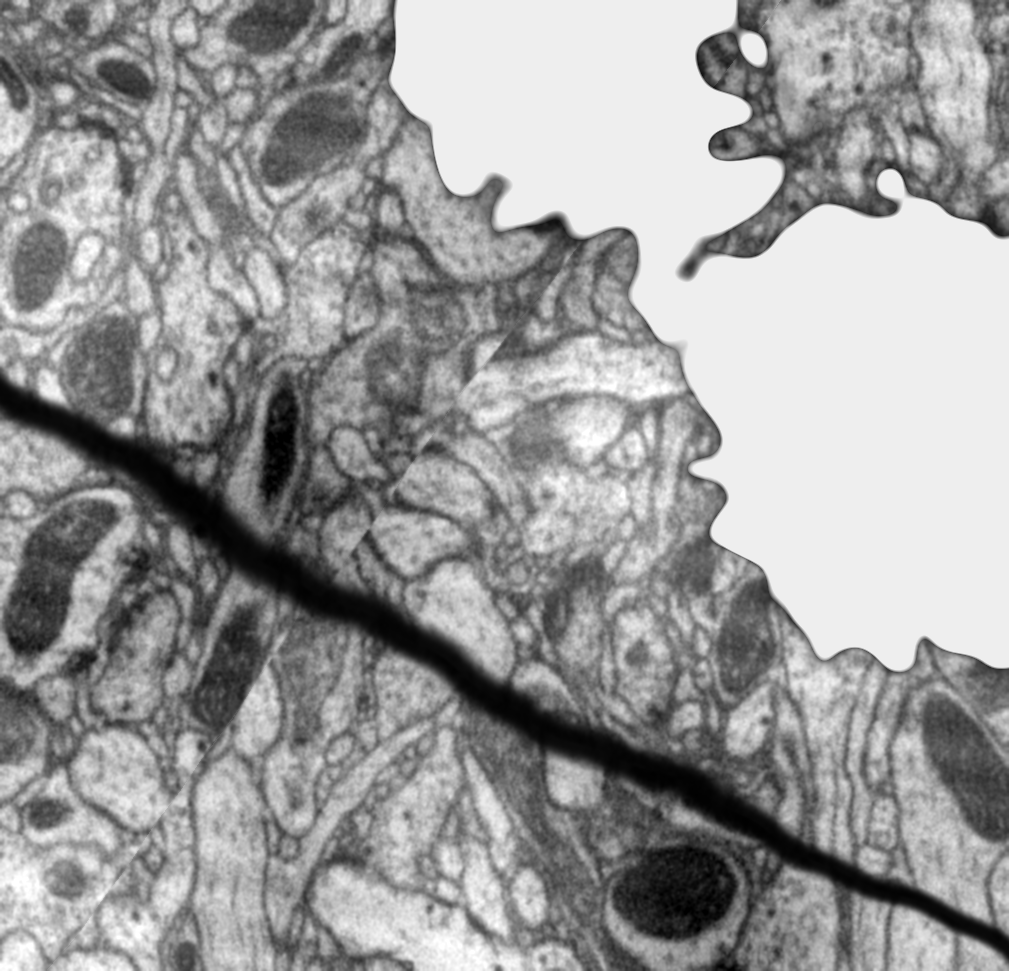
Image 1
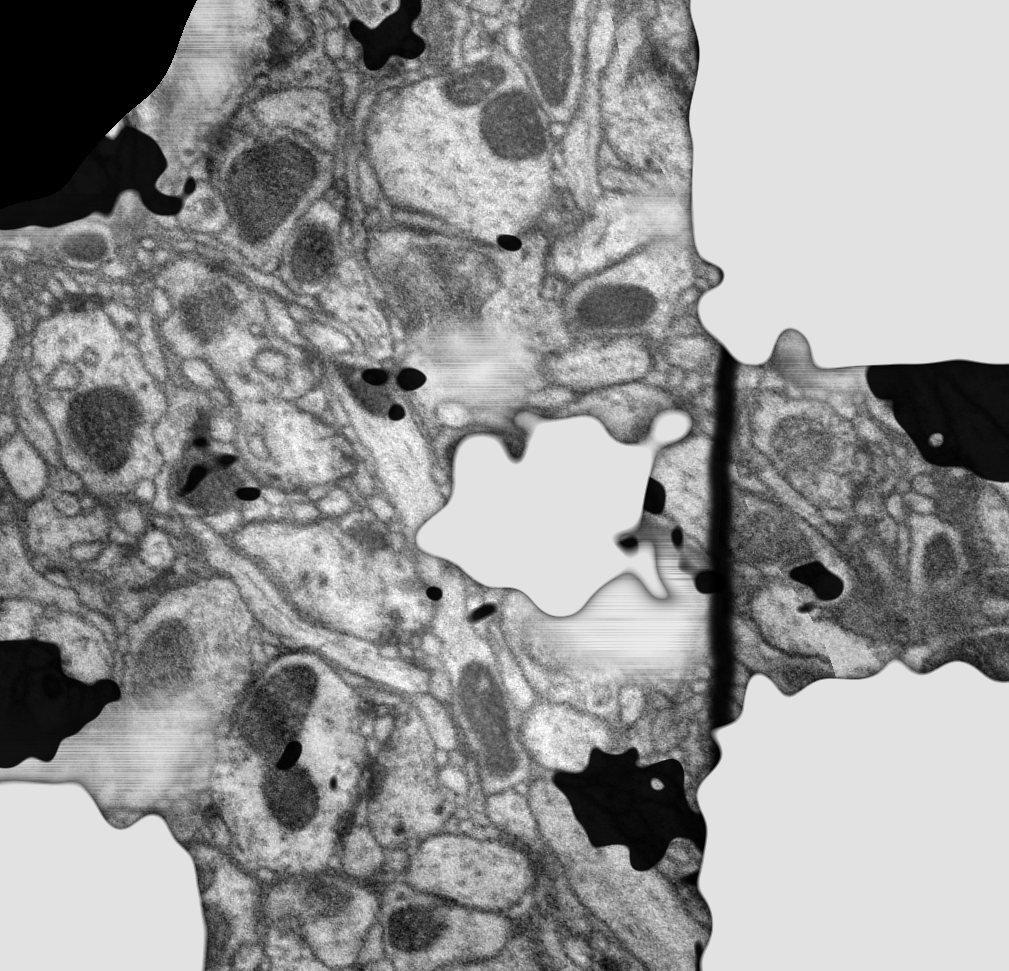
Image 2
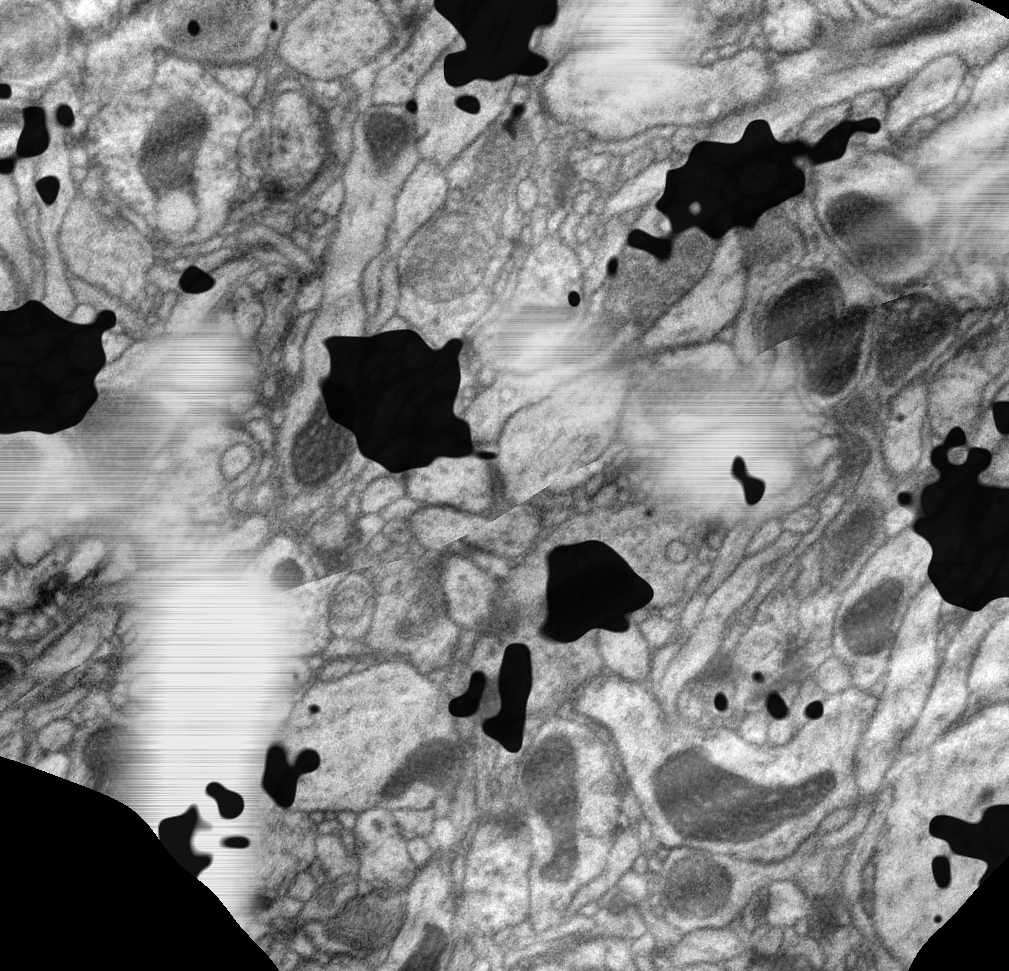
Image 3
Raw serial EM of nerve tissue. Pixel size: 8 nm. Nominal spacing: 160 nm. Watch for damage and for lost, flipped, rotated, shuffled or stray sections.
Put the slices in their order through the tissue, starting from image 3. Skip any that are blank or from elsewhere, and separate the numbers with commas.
3, 1, 2

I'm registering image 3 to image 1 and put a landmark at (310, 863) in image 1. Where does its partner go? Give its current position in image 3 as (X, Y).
(555, 96)

